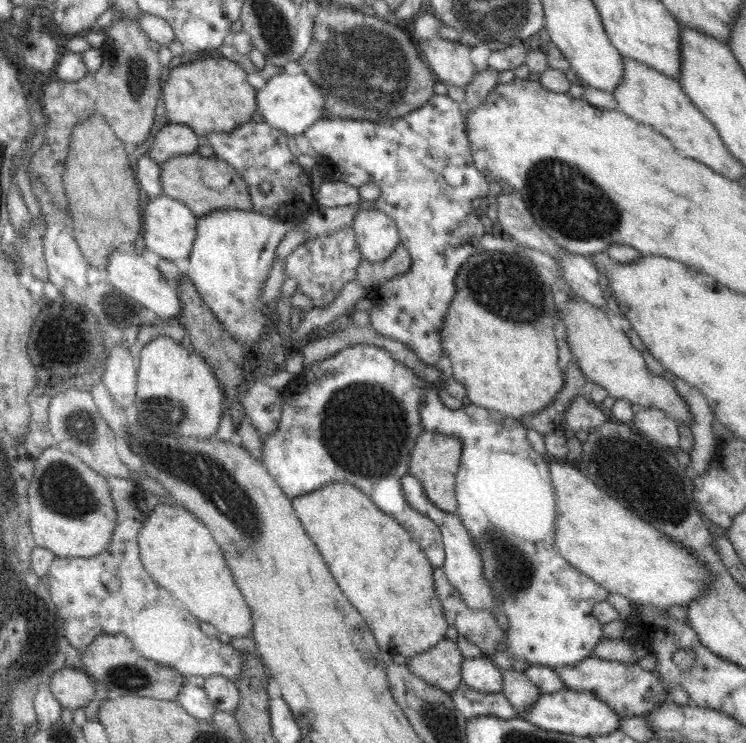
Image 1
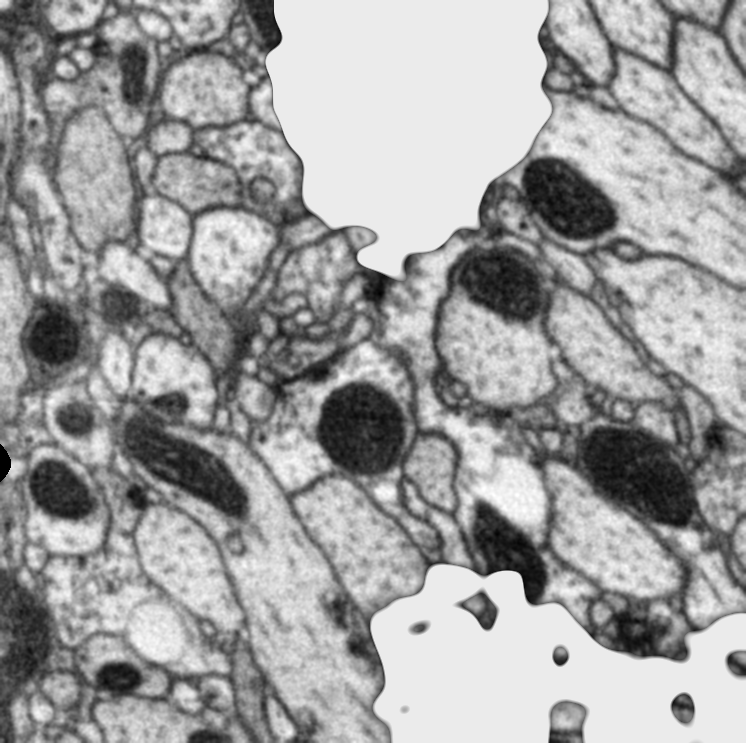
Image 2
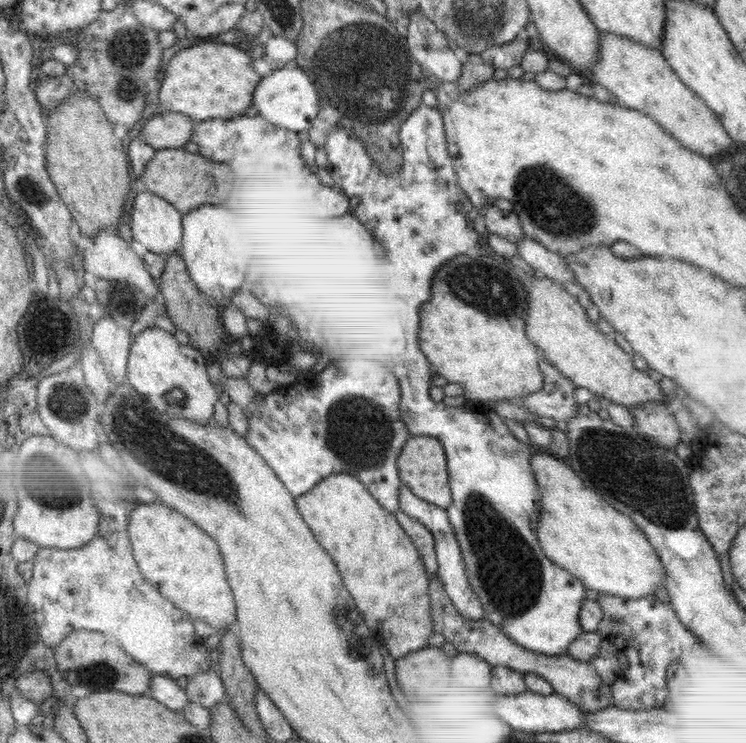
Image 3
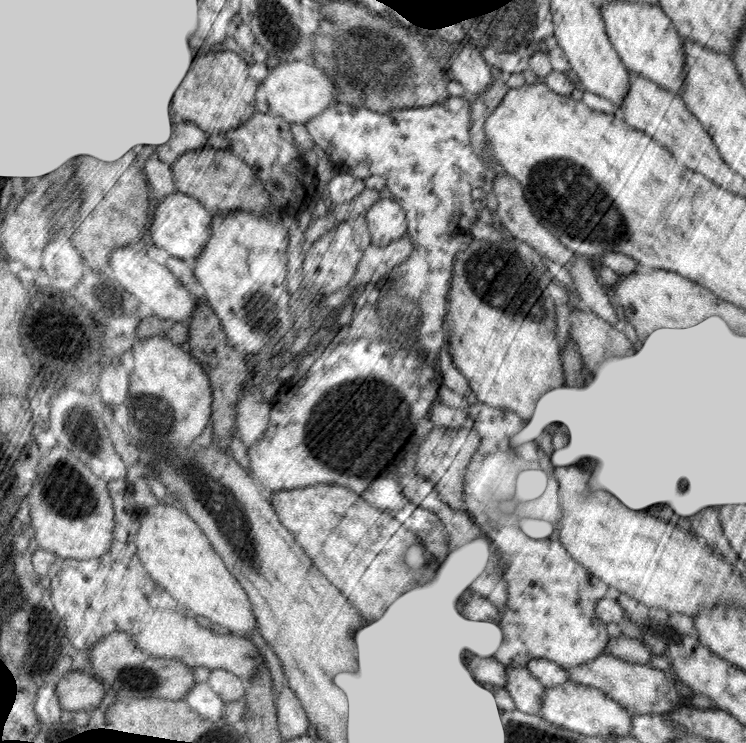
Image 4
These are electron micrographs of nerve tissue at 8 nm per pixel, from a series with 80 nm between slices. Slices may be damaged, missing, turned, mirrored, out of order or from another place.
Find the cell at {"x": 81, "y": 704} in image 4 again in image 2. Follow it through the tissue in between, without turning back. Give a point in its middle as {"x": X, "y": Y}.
{"x": 64, "y": 688}

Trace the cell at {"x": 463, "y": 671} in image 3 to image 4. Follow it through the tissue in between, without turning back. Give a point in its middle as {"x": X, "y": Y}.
{"x": 488, "y": 670}

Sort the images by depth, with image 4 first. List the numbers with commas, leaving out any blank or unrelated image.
4, 1, 2, 3

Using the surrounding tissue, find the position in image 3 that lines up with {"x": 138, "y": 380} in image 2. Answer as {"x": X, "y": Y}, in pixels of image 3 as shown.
{"x": 137, "y": 377}

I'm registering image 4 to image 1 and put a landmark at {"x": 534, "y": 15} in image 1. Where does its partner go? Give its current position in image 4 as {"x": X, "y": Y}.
{"x": 542, "y": 18}

